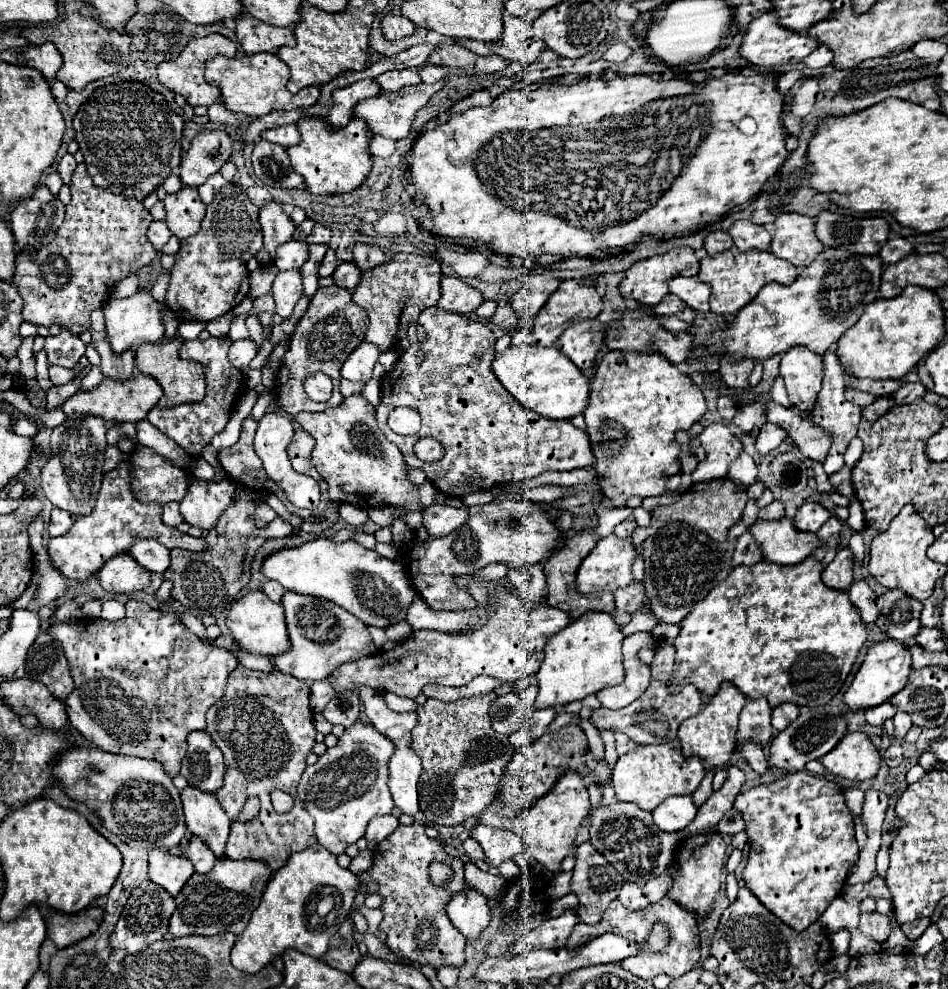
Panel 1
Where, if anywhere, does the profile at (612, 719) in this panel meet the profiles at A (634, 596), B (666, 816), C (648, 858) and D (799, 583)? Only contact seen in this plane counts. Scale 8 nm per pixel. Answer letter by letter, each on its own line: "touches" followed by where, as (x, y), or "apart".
A: apart
B: apart
C: apart
D: touches (673, 661)

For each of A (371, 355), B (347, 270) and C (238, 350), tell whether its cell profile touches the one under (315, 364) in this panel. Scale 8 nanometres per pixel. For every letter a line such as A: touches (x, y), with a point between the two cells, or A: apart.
A: touches (348, 356)
B: touches (343, 287)
C: apart

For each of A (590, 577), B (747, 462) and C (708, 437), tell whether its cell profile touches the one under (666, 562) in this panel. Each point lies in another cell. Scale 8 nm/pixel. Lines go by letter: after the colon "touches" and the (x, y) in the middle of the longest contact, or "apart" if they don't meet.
A: touches (633, 545)
B: touches (736, 483)
C: touches (709, 479)

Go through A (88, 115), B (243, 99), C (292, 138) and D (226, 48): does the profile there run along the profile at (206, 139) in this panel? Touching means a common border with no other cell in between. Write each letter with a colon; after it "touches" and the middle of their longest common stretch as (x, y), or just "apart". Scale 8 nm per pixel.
A: touches (180, 161)
B: apart
C: apart
D: apart

